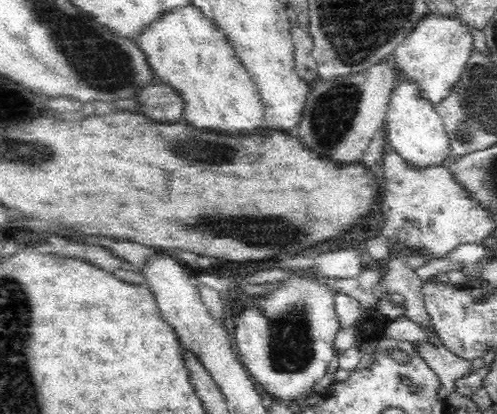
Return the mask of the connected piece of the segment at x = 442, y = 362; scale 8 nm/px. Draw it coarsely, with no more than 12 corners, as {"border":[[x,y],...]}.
{"border":[[414,343],[417,354],[442,381],[440,396],[471,372],[471,360],[445,346]]}

